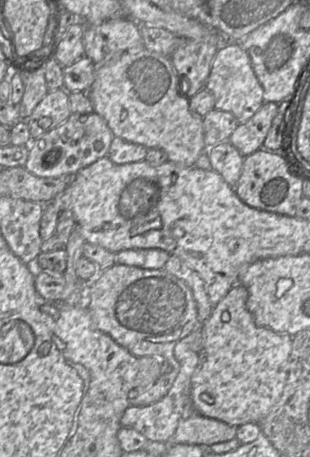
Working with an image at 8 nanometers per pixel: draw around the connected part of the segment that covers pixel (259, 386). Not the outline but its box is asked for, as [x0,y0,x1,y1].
[191,284,292,426]

